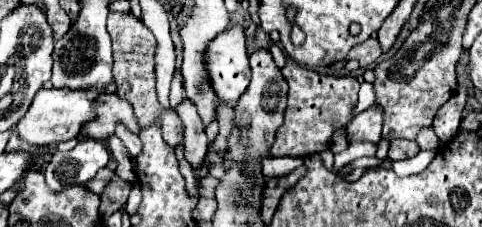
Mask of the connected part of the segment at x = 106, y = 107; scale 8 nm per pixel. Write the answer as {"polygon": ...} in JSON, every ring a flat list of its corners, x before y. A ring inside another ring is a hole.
{"polygon":[[118,95,96,97,94,99,94,111,96,111,96,117,92,121,86,121,82,125,82,129,80,129,82,137,104,141,110,135,114,135,114,127,118,123,124,123,134,133,140,133,138,121,136,121,136,117,132,113,130,103,122,101]]}

